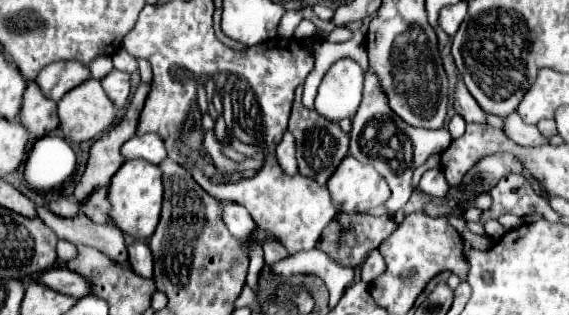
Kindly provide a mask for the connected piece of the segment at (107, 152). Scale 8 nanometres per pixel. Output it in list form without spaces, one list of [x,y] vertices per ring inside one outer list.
[[[141,80],[141,84],[137,86],[133,98],[131,98],[131,102],[129,102],[129,108],[127,108],[125,116],[119,120],[119,124],[115,124],[111,130],[107,130],[107,132],[91,146],[91,150],[89,150],[89,160],[87,160],[87,168],[85,168],[85,172],[83,172],[81,180],[79,180],[79,184],[75,186],[75,194],[73,194],[77,202],[85,200],[95,188],[99,188],[99,186],[109,186],[113,174],[115,174],[115,172],[121,168],[121,164],[125,162],[119,150],[121,150],[121,146],[123,146],[129,138],[135,136],[137,122],[139,122],[139,114],[141,114],[141,110],[143,110],[143,104],[145,104],[145,98],[147,98],[149,90],[151,90],[151,86]]]

